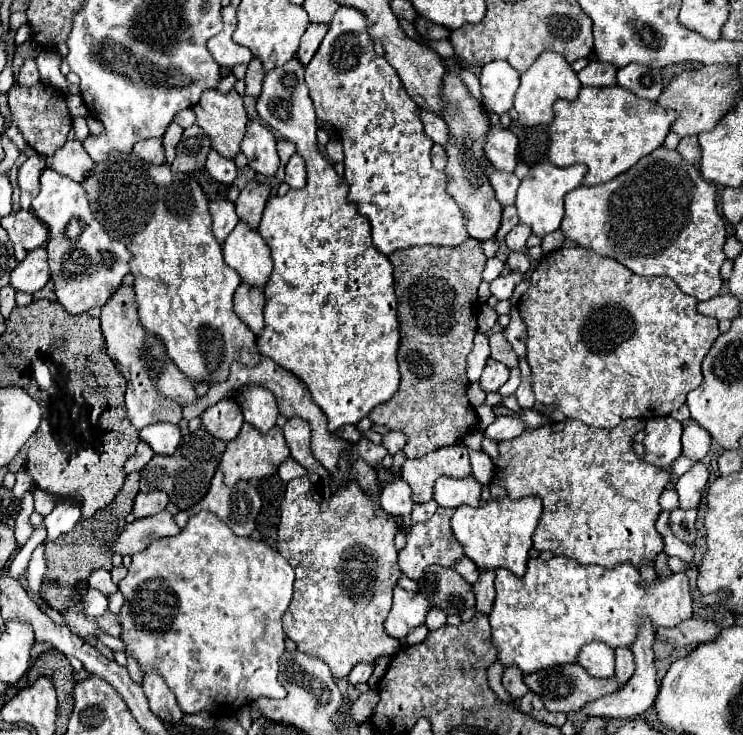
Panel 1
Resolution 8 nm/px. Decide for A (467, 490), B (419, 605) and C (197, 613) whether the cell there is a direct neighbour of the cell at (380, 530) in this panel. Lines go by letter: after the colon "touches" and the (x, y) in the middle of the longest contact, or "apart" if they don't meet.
A: apart
B: touches (386, 618)
C: touches (293, 588)

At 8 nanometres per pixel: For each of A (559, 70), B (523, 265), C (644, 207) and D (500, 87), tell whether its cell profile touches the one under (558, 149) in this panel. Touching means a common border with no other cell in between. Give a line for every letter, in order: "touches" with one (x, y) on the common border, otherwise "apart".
A: touches (562, 99)
B: apart
C: touches (623, 171)
D: apart

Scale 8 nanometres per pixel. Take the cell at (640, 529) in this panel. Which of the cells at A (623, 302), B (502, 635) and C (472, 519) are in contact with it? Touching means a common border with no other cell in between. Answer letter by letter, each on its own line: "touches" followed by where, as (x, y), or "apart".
A: touches (603, 427)
B: touches (597, 563)
C: touches (540, 514)

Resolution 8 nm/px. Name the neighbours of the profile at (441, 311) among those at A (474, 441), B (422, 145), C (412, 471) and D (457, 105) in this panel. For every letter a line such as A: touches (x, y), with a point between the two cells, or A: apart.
A: touches (468, 433)
B: touches (430, 244)
C: touches (434, 450)
D: touches (476, 239)

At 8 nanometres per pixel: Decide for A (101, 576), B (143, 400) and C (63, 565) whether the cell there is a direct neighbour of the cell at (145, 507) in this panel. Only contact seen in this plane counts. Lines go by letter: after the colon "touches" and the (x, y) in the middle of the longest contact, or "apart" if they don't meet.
A: apart
B: apart
C: touches (134, 501)

